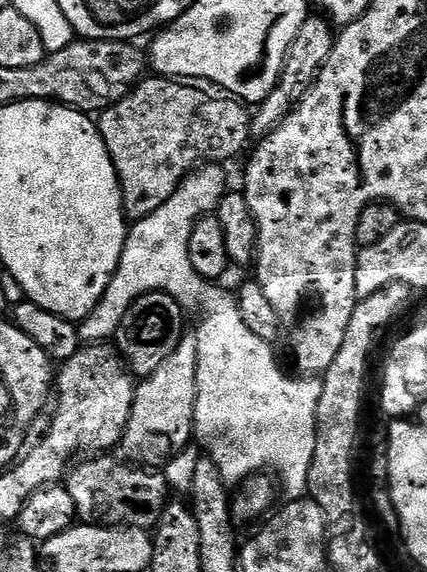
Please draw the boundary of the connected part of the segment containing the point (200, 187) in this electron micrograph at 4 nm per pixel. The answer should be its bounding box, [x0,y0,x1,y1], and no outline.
[78,163,323,499]

